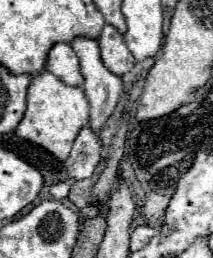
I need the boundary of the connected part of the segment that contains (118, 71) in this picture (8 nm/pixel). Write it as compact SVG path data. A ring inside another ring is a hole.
M106 25L98 37L100 45L100 55L102 63L114 73L114 75L124 75L134 67L134 57L128 51L128 47L122 41L122 35L116 27Z

